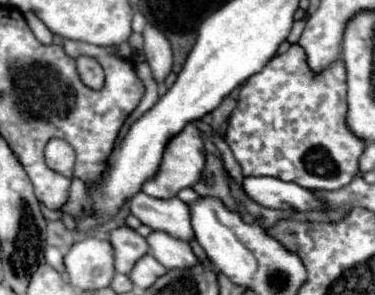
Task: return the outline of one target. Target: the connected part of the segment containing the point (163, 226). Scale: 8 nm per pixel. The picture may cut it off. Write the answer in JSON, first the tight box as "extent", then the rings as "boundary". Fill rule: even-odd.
{"extent":[131,191,195,241],"boundary":[[[141,191],[133,197],[131,213],[153,231],[169,233],[171,237],[181,241],[195,239],[195,233],[191,233],[191,213],[187,209],[187,203],[177,197],[155,199]]]}

